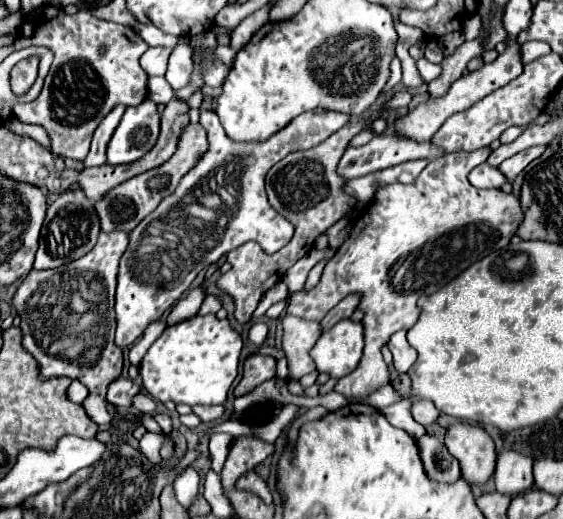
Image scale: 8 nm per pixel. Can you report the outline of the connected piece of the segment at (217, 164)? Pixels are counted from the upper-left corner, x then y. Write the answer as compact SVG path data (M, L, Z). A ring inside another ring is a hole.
M201 110L199 122L207 130L209 140L205 156L181 178L175 192L161 200L129 234L129 246L121 258L117 276L115 344L119 348L133 344L149 322L161 318L179 300L205 266L211 266L233 248L255 240L267 254L273 254L291 240L293 226L267 204L263 188L265 174L287 154L309 150L329 138L349 122L349 116L337 112L305 112L261 144L229 140L213 110ZM207 182L227 182L227 192L209 188Z

